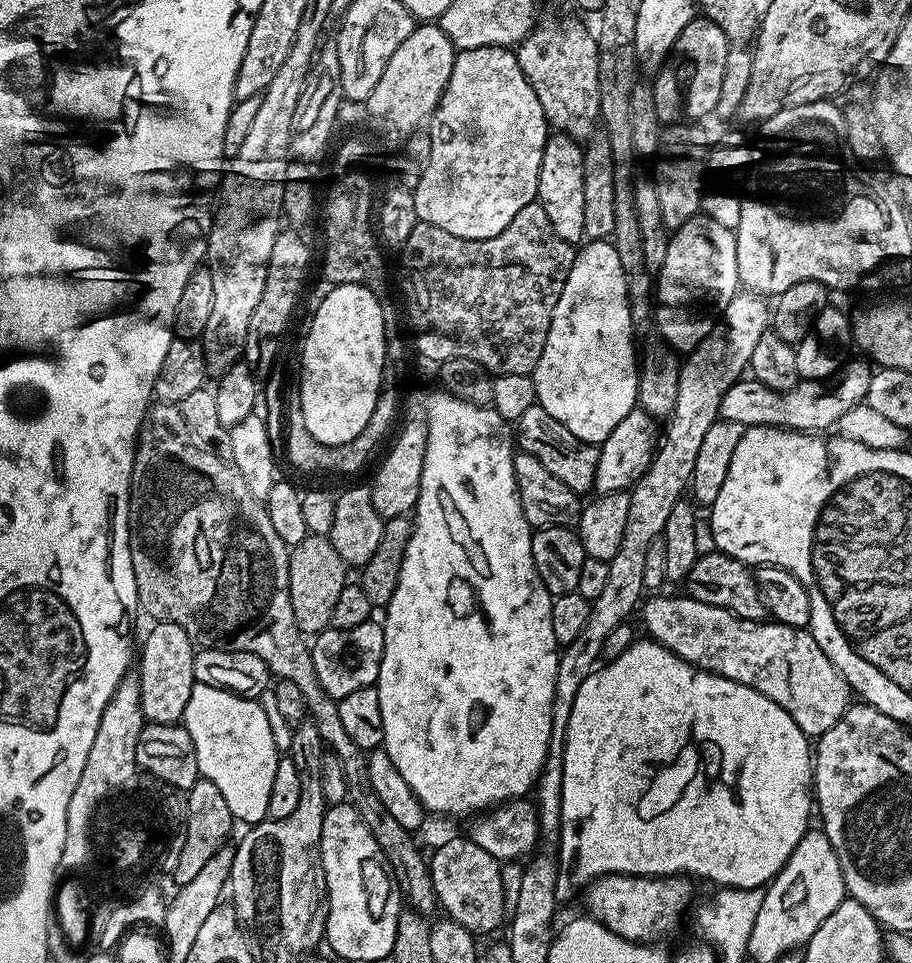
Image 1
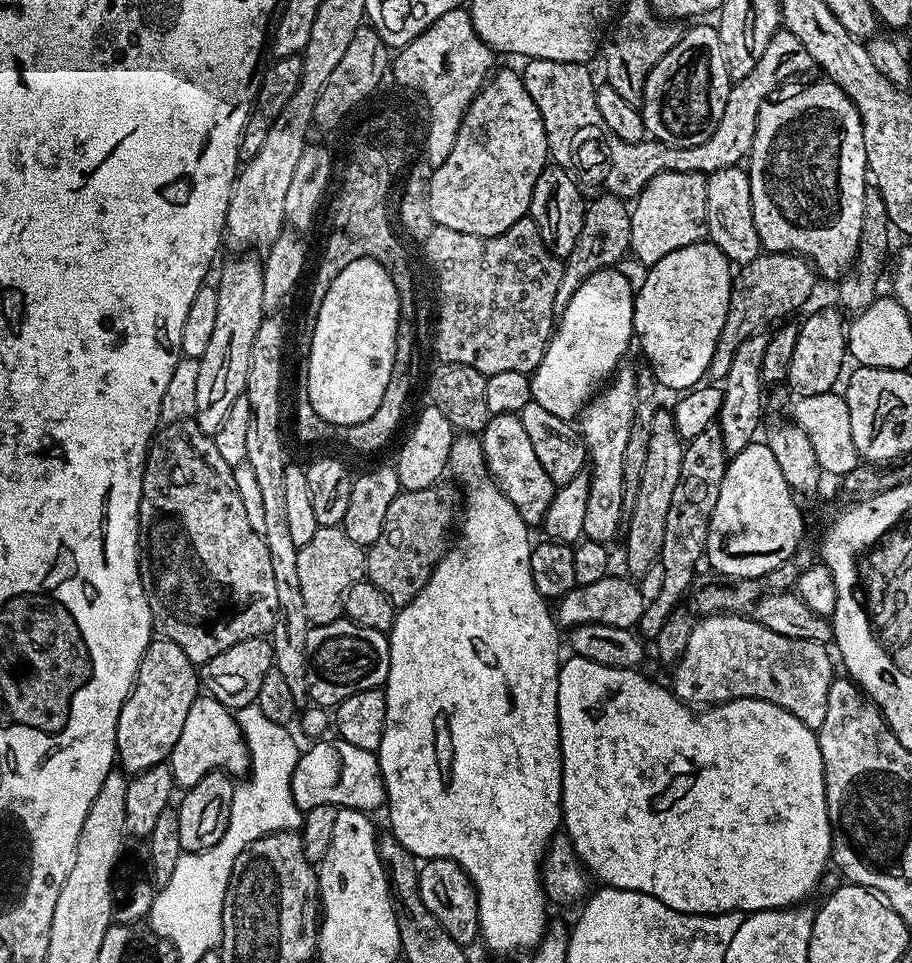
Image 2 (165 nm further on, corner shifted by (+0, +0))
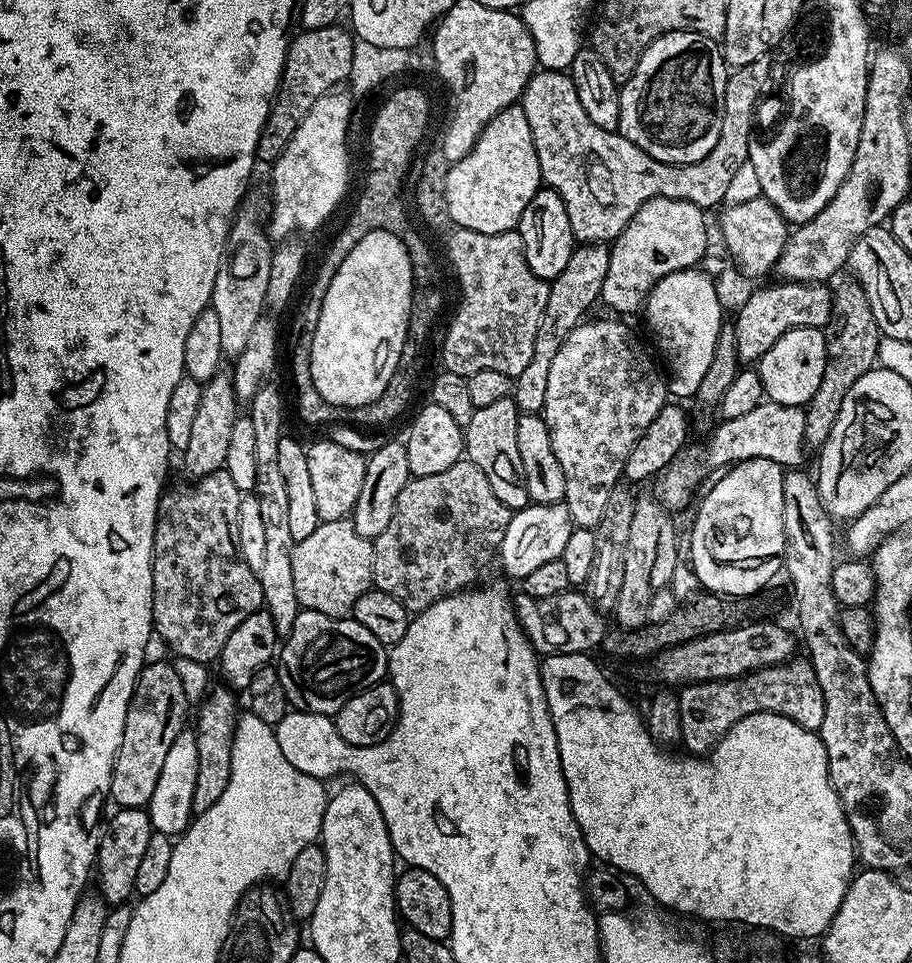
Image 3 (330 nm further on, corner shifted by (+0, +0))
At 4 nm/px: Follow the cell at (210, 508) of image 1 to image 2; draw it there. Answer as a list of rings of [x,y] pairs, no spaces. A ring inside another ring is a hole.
[[[195,419],[179,420],[173,424],[163,425],[152,437],[152,443],[148,445],[148,461],[144,463],[142,498],[140,499],[140,577],[150,606],[153,629],[163,639],[182,646],[182,654],[186,654],[186,658],[190,658],[190,662],[197,666],[210,662],[210,658],[222,654],[222,650],[230,650],[230,646],[246,638],[267,637],[280,615],[278,589],[274,583],[270,550],[266,546],[263,535],[253,532],[250,521],[246,519],[246,509],[243,508],[242,498],[238,494],[238,482],[234,469],[223,460],[222,454],[218,454],[215,439],[206,435],[196,424]]]

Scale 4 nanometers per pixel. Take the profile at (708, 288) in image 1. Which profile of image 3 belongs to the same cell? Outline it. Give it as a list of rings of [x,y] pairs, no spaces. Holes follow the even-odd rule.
[[[697,266],[666,274],[666,278],[662,278],[662,282],[650,290],[642,309],[642,316],[648,319],[648,328],[660,347],[659,355],[668,359],[670,379],[667,386],[673,397],[695,397],[702,377],[714,358],[714,346],[718,346],[718,334],[725,323],[716,284],[702,269]]]

